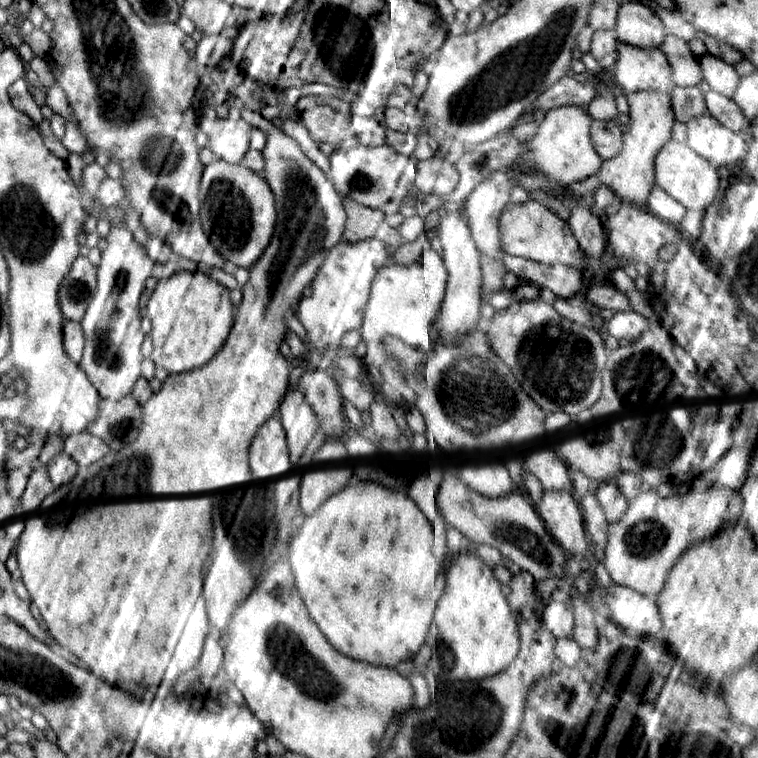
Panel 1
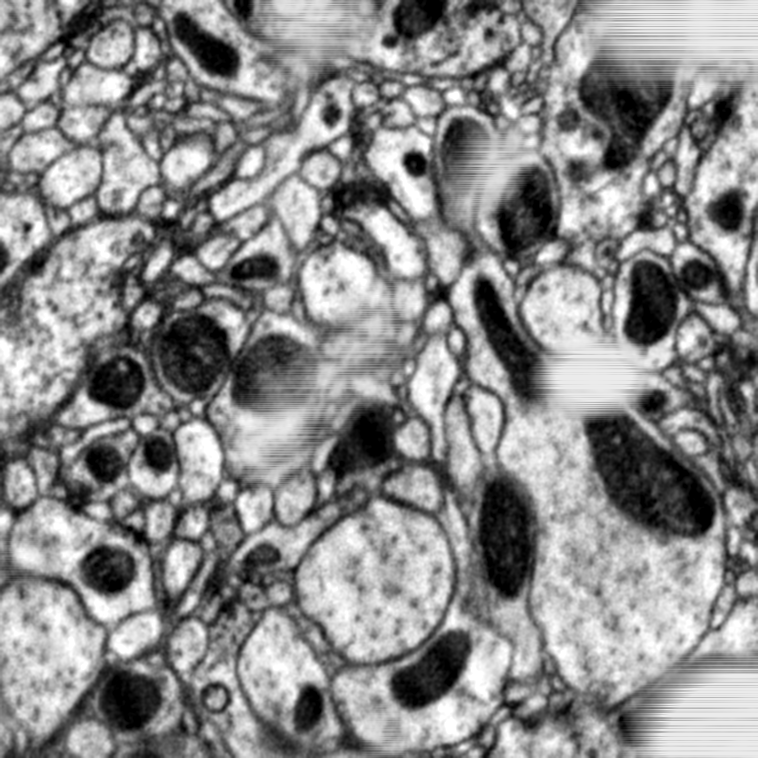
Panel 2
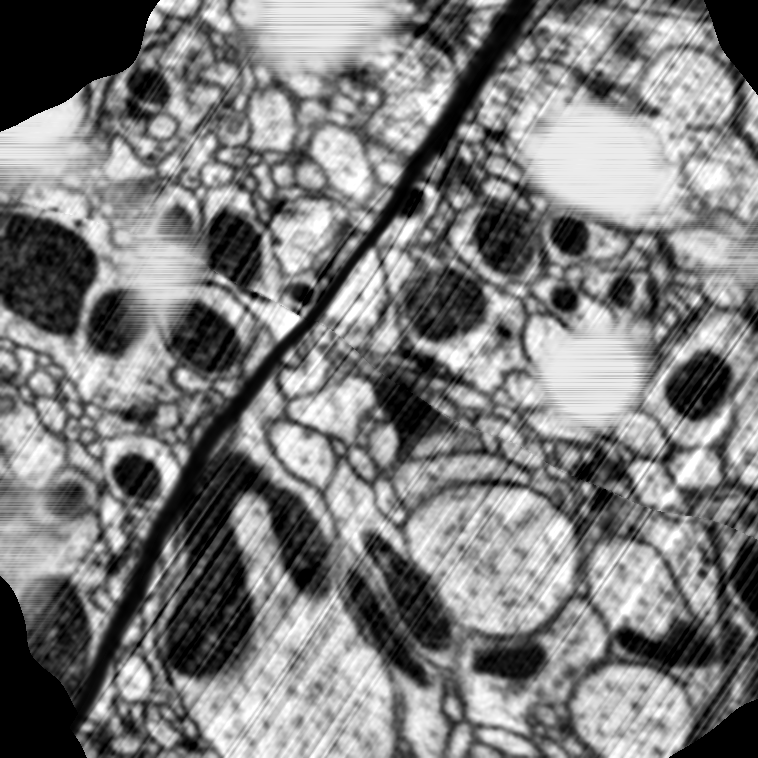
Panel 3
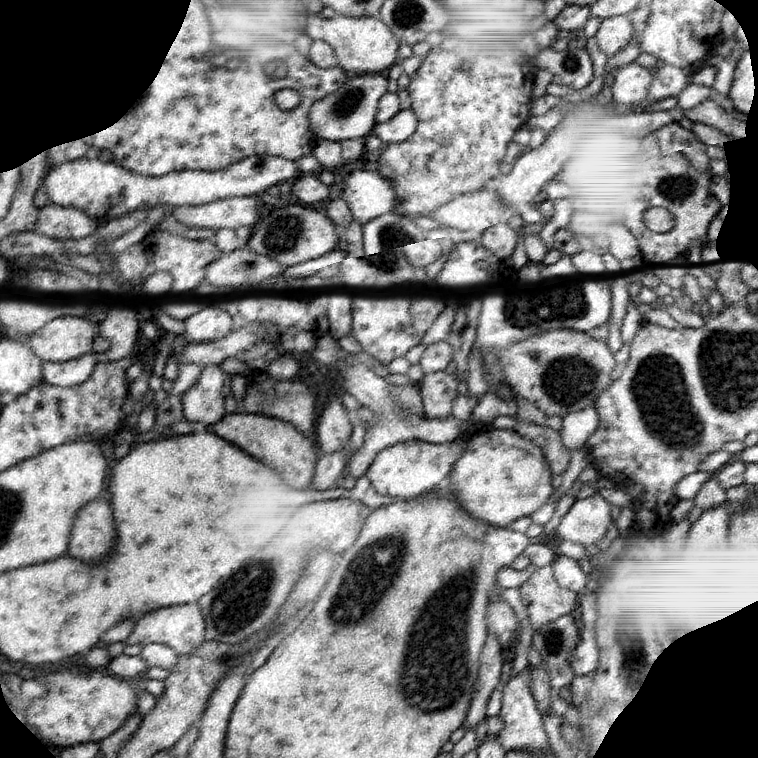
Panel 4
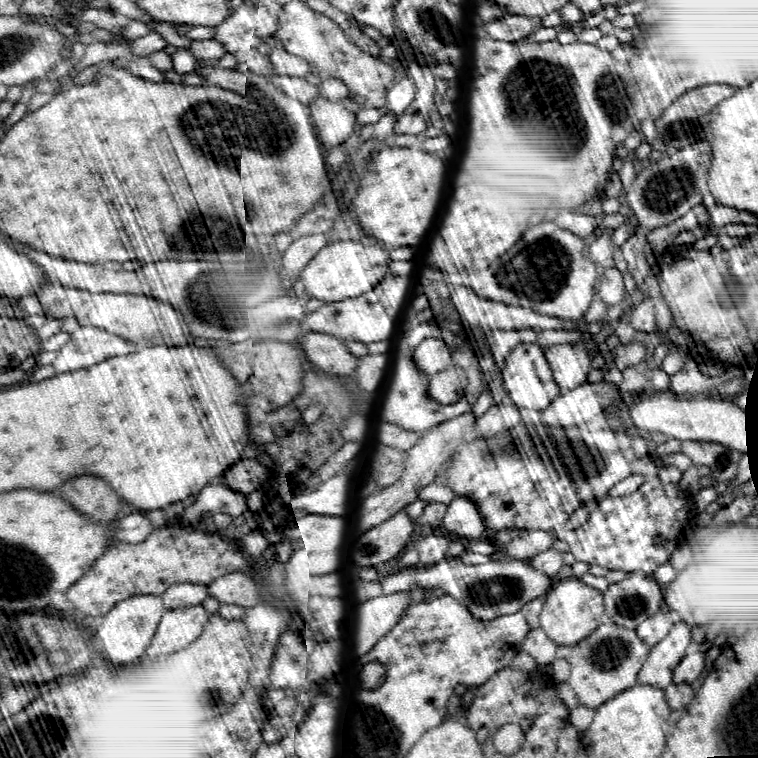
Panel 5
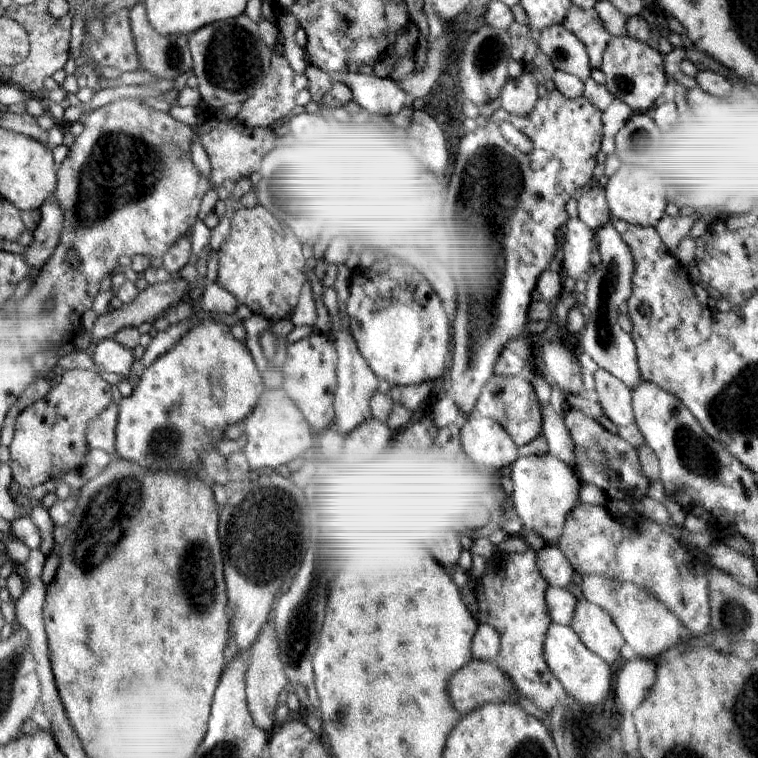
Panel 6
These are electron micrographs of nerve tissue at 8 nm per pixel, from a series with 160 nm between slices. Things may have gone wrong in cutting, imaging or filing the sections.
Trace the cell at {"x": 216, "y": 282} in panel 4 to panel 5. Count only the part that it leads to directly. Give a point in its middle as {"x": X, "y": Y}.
{"x": 435, "y": 445}

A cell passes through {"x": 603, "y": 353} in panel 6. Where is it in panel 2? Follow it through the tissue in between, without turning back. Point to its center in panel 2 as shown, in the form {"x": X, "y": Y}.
{"x": 127, "y": 171}

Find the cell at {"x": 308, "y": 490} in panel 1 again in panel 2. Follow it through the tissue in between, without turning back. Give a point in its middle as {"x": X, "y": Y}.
{"x": 417, "y": 486}

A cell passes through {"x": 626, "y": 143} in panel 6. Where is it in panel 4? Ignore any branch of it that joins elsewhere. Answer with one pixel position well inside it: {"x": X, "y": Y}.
{"x": 411, "y": 18}

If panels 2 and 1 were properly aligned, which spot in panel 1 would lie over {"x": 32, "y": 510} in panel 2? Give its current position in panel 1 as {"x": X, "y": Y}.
{"x": 722, "y": 488}

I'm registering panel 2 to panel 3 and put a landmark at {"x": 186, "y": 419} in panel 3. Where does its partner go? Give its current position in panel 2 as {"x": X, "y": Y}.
{"x": 580, "y": 277}

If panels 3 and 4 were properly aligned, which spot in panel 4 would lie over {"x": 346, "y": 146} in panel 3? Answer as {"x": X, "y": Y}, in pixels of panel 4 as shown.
{"x": 498, "y": 185}

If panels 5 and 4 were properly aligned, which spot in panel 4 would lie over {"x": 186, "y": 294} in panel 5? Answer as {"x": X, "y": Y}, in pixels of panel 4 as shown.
{"x": 291, "y": 590}

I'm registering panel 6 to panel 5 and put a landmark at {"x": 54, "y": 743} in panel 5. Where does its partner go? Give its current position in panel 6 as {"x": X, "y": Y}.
{"x": 694, "y": 746}

